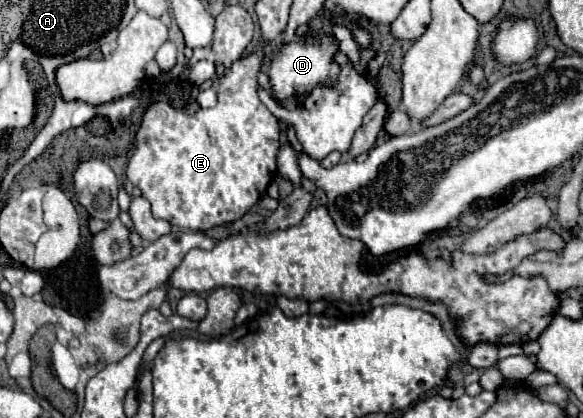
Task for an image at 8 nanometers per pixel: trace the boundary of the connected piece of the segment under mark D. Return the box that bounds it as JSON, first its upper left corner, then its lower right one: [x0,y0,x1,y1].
[268,37,340,99]

